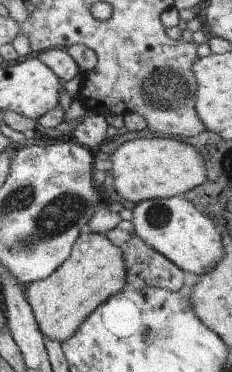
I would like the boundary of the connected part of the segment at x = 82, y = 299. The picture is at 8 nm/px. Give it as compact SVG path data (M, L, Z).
M85 230L76 239L70 256L50 276L27 285L25 291L40 332L62 343L72 338L95 308L122 291L126 282L127 270L122 250L108 240L106 233Z

